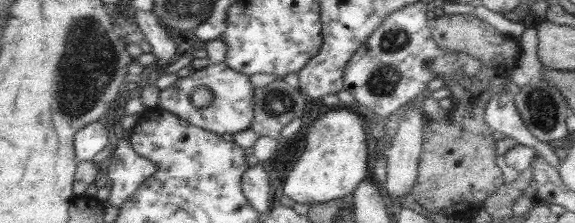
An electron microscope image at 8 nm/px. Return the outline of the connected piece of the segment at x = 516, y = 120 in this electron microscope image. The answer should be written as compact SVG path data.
M510 93L492 95L485 104L483 112L484 122L493 132L503 133L505 137L511 137L517 144L534 149L536 155L549 166L557 169L559 160L549 143L537 141L521 121Z

